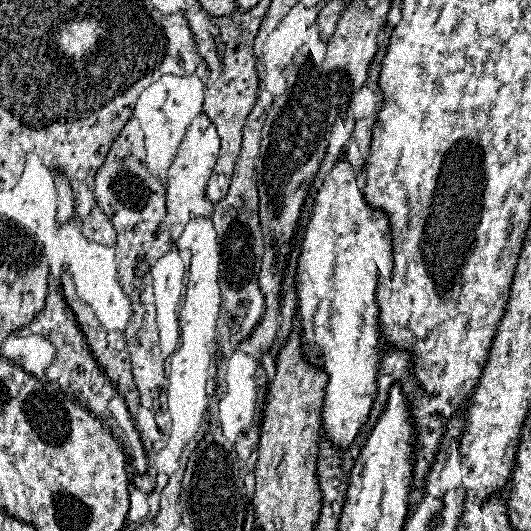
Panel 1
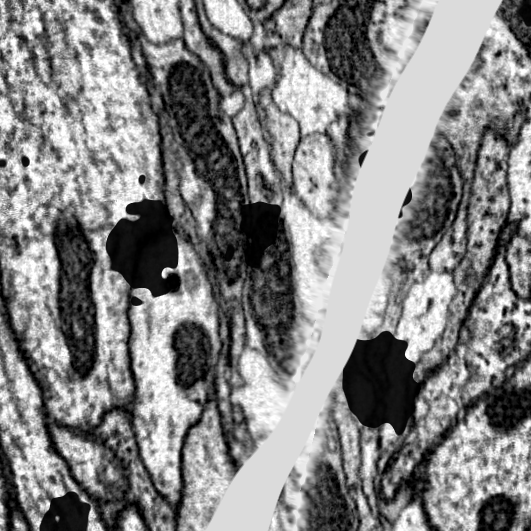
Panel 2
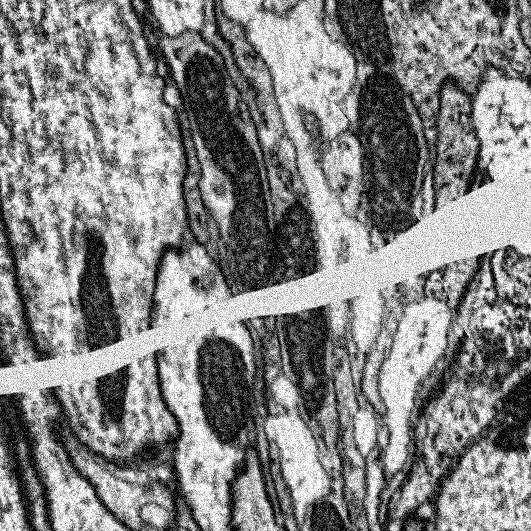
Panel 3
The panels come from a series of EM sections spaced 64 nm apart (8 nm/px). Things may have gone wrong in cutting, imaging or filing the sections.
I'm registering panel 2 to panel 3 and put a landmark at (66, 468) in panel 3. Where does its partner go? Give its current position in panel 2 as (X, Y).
(38, 450)

